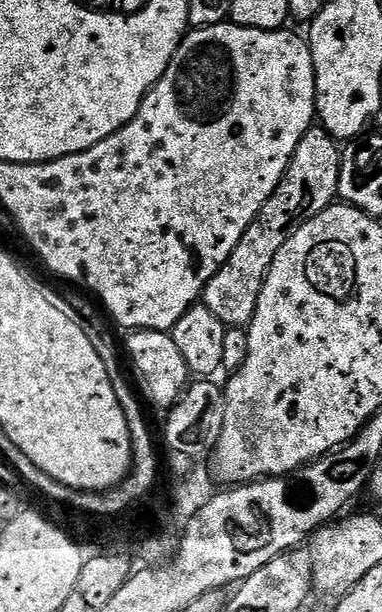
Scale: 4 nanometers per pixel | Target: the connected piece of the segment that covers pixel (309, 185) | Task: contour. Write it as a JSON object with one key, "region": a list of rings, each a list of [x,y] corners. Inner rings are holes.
{"region":[[[312,125],[305,133],[305,137],[301,137],[301,141],[289,161],[287,172],[283,174],[283,180],[279,182],[277,189],[269,197],[269,201],[265,201],[265,205],[257,213],[257,217],[249,225],[249,229],[245,229],[241,241],[237,241],[237,249],[233,249],[233,253],[227,258],[225,265],[221,265],[219,272],[205,285],[201,296],[202,306],[207,307],[209,313],[213,313],[213,317],[217,317],[221,322],[227,324],[228,328],[246,329],[250,327],[253,317],[257,313],[257,301],[261,297],[261,289],[265,285],[267,274],[277,253],[281,253],[281,245],[285,245],[285,241],[289,241],[295,228],[305,225],[305,221],[317,217],[317,213],[321,213],[326,207],[332,206],[336,202],[340,154],[340,144],[334,137],[323,126]]]}

